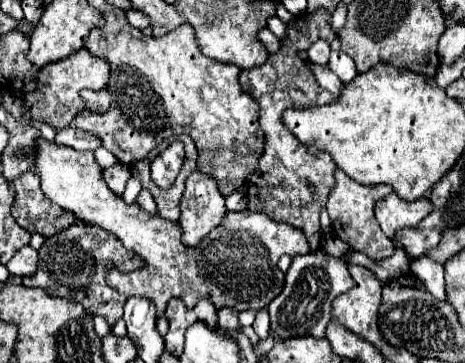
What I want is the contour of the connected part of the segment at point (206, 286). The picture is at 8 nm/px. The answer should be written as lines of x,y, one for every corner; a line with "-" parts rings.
41,139
37,145
35,171
41,177
43,193
55,205
75,213
81,221
99,225
107,233
117,235
127,249
145,259
147,265
139,275
141,283
111,283
111,287
127,297
147,297
155,303
157,317
165,315
165,307
173,297
181,299
187,309
193,309
203,297
209,297
215,309
229,307
235,311
245,311
267,307
281,293
285,281
283,271
277,267
279,257
295,257
309,251
303,231
287,223
275,223
265,213
251,213
249,209
227,213
223,223
205,237
205,249
187,249
181,243
181,229
177,223
151,215
139,205
127,205
121,197
111,193
91,151
75,151
71,147

